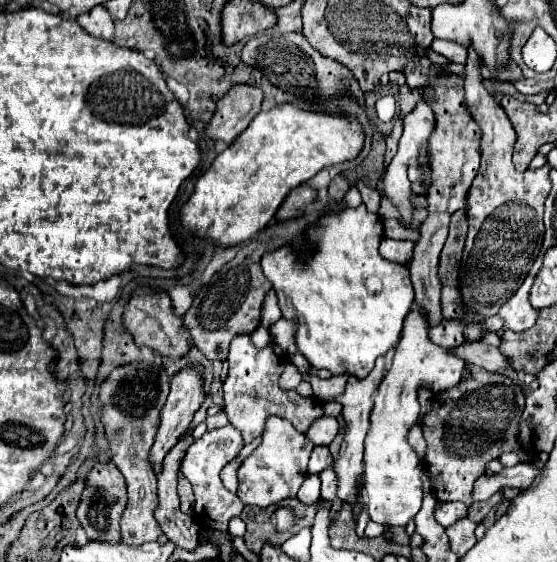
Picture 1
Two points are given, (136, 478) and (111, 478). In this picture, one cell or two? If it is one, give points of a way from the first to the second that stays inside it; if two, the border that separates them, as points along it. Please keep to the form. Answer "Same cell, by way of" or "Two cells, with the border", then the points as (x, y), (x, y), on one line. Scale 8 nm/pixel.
Two cells, with the border (110, 460), (117, 465), (126, 481), (128, 501), (125, 512), (120, 520), (122, 542)

